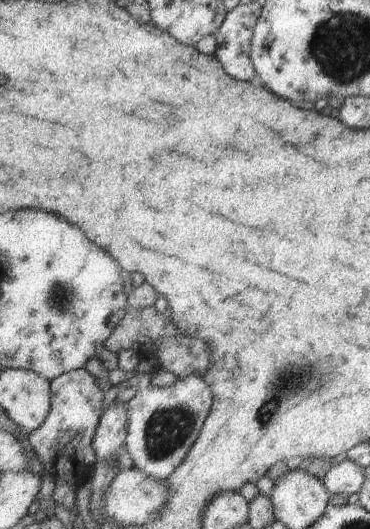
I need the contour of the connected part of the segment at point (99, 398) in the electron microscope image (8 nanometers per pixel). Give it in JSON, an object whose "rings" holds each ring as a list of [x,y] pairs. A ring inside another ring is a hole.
{"rings":[[[85,368],[69,371],[51,381],[51,413],[48,414],[47,421],[30,435],[30,443],[43,463],[45,473],[54,483],[61,480],[64,485],[73,484],[75,490],[80,489],[80,485],[86,481],[92,484],[93,468],[99,461],[95,452],[95,437],[103,418],[102,411],[104,411],[104,392],[98,387],[97,377],[90,375]]]}

